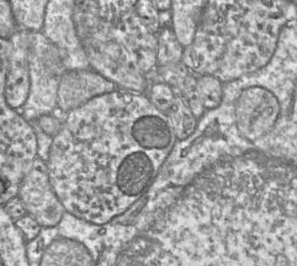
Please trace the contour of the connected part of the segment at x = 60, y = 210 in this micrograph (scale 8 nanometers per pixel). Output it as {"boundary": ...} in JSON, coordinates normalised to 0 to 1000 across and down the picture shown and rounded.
{"boundary":[[[131,590],[77,669],[61,737],[138,853],[189,850],[222,793],[168,692],[158,609]]]}

